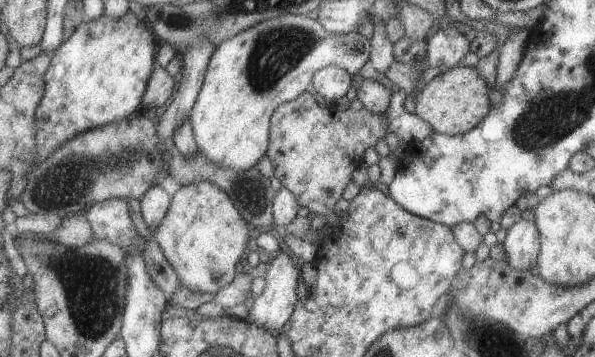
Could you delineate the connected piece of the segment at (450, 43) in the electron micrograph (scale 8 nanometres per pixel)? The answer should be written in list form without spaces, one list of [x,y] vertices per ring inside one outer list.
[[[457,29],[438,30],[427,39],[429,67],[448,69],[457,64],[471,51],[466,34]]]

